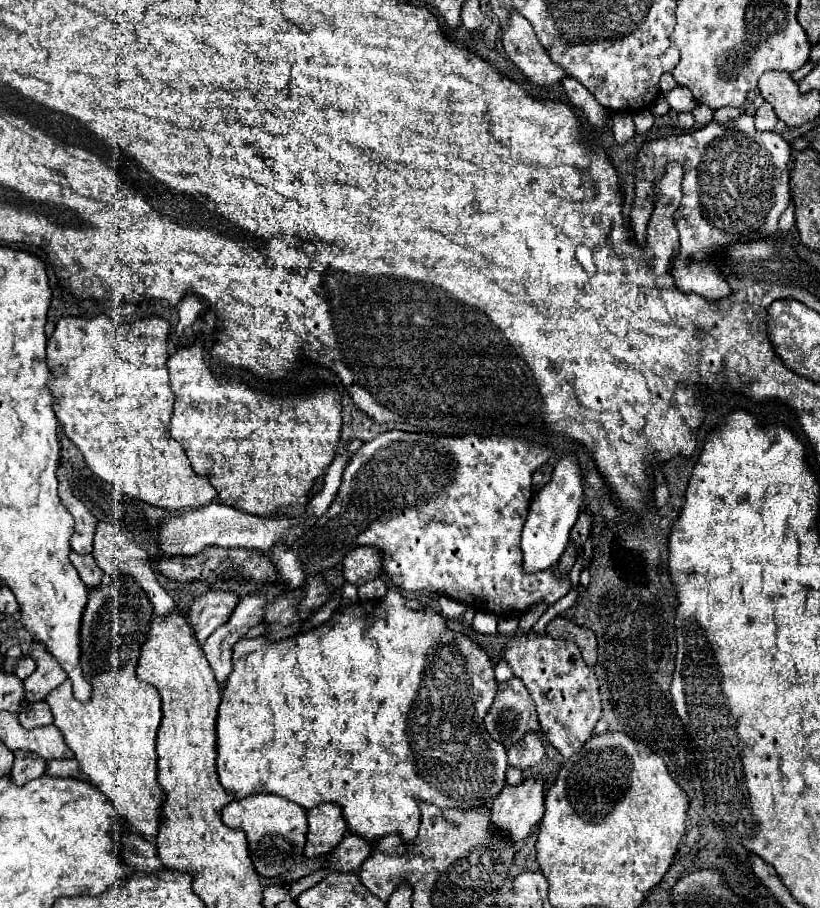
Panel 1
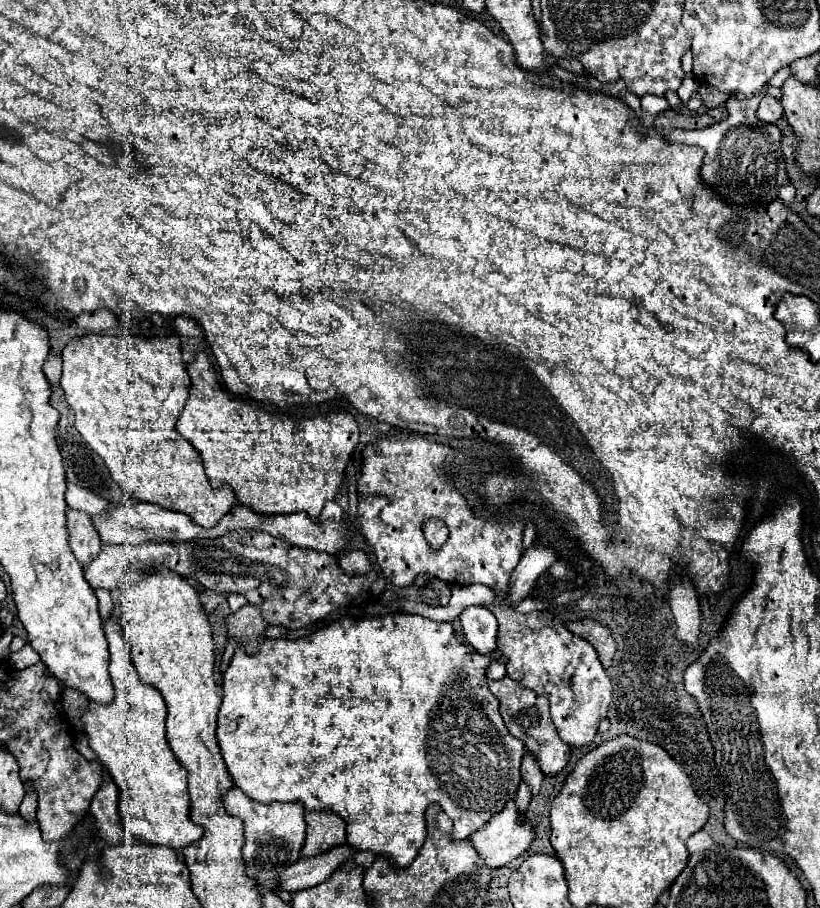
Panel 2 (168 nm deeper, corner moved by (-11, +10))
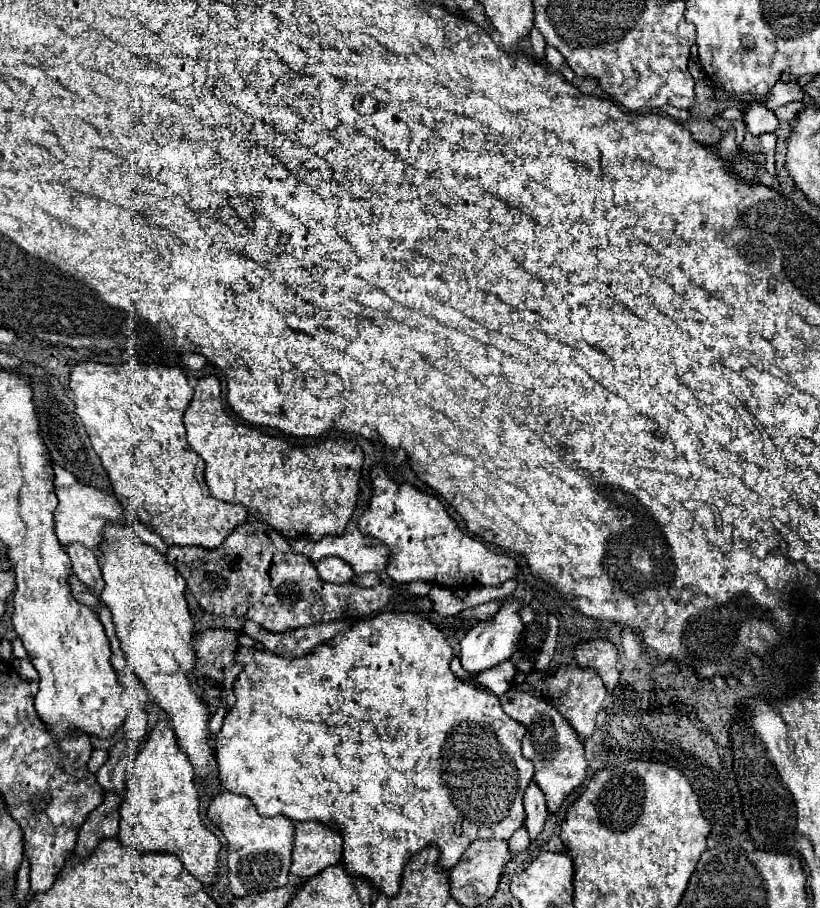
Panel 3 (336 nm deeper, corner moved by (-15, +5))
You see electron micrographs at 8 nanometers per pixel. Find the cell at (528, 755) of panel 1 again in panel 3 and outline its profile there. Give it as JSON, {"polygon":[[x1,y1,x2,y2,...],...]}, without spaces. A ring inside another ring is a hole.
{"polygon":[[534,781,526,787,524,809,526,809,526,821,524,821,524,825,528,827,530,839,536,839,538,833,542,831,542,827,544,827,548,809,546,809,546,797,544,797,544,793,536,787]]}

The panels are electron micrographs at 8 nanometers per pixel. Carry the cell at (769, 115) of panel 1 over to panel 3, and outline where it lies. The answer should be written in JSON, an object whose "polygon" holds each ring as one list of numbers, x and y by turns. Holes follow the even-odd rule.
{"polygon":[[752,103,750,109,744,115,746,127,752,135,760,135,760,133,772,133,778,127,778,117,774,115,774,111,766,109,760,103]]}

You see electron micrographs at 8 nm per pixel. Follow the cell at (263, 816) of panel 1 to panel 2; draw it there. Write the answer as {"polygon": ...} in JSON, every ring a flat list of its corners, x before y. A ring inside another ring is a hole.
{"polygon":[[238,788,228,790,224,794,222,804,230,816,238,816,244,822,244,864,246,876,254,878,256,882,266,882,278,878,282,870,292,866,300,858,300,850,304,844,304,808,298,802,272,802,272,804,258,804]]}

